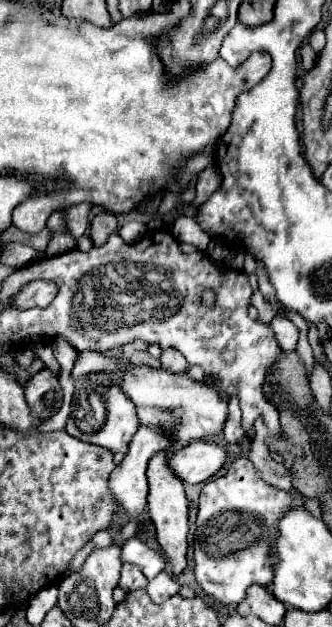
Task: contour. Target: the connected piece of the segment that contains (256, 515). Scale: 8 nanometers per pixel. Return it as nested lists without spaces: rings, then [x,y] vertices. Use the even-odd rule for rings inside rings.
[[[237,458],[219,478],[207,480],[199,498],[195,530],[195,576],[201,588],[223,604],[237,606],[251,584],[269,586],[277,522],[293,506],[289,492],[265,482],[249,458]]]

